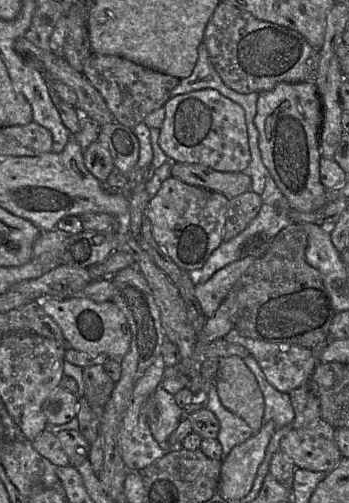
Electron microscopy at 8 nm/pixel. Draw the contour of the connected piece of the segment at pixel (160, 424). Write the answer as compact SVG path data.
M158 386L152 394L156 405L156 416L149 421L150 431L161 444L168 441L184 415L183 409L176 405L174 396Z

